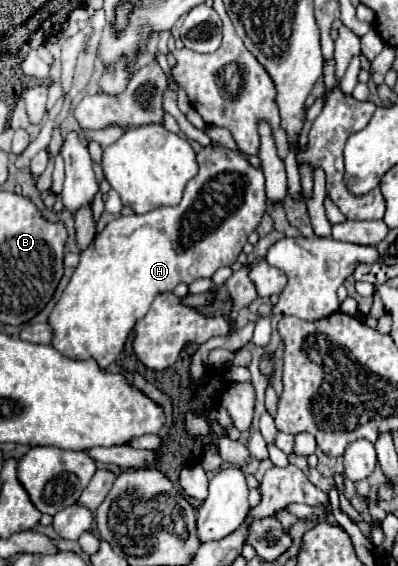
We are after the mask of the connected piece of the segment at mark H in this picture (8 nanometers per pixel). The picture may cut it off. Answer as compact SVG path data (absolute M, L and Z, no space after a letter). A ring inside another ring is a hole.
M211 142L209 146L205 146L199 154L197 154L197 164L199 164L199 174L187 184L185 192L183 192L183 198L177 206L161 206L157 210L151 210L147 214L131 214L131 216L119 216L115 218L113 222L109 222L101 232L97 232L97 236L93 238L93 242L81 252L81 262L79 266L75 268L67 288L63 290L63 296L59 298L59 302L55 304L51 316L49 316L49 324L53 326L53 346L57 350L61 350L61 354L69 356L69 358L95 358L99 362L101 368L107 368L111 362L117 360L117 356L121 354L123 350L123 344L129 336L129 332L133 330L135 322L141 320L147 310L151 308L153 300L157 294L161 292L171 292L179 282L185 282L185 284L191 284L193 280L199 280L199 278L211 278L219 268L223 266L231 266L237 256L241 254L243 246L247 244L247 236L251 232L255 232L255 228L259 226L263 214L265 214L265 208L267 208L267 198L265 198L265 176L263 176L263 170L259 166L253 166L249 164L247 160L247 154L243 154L241 150L231 150L219 142Z

